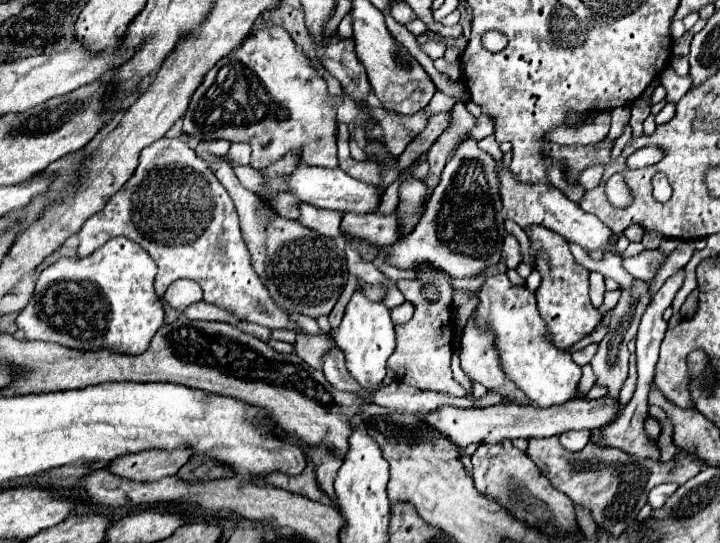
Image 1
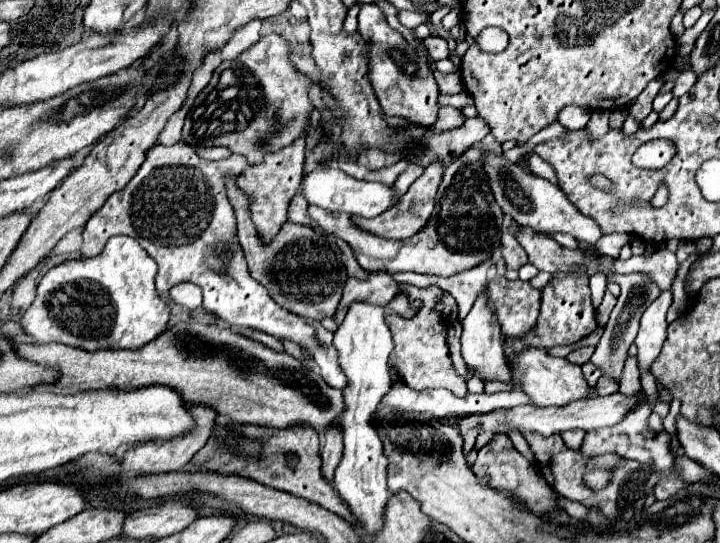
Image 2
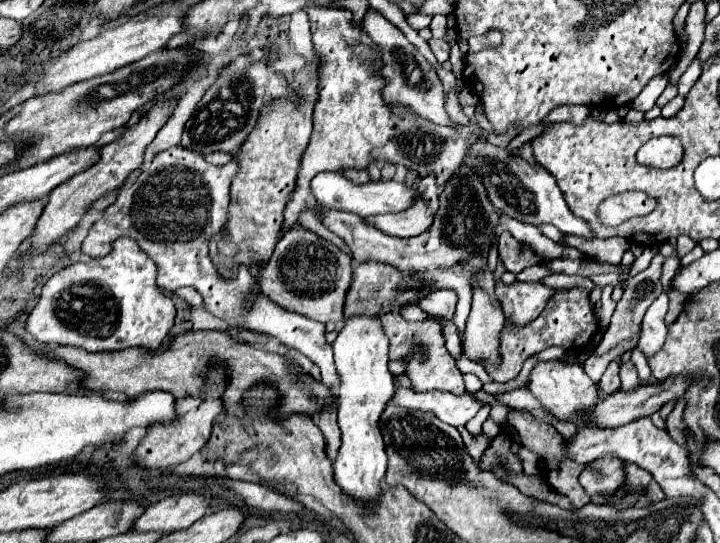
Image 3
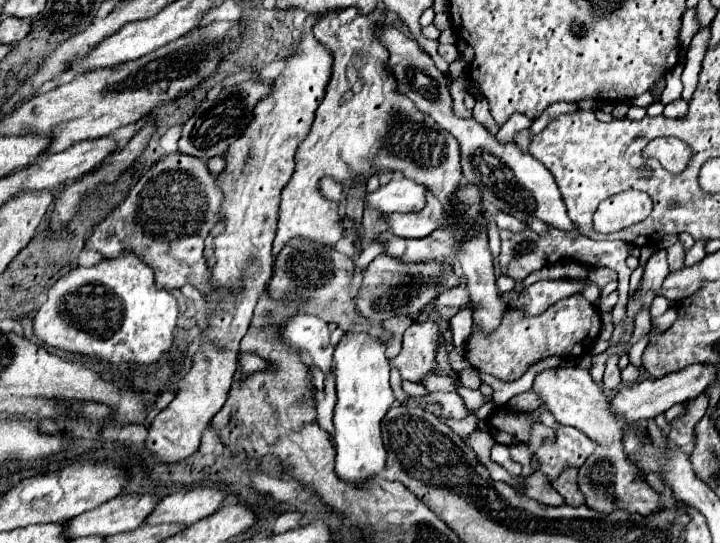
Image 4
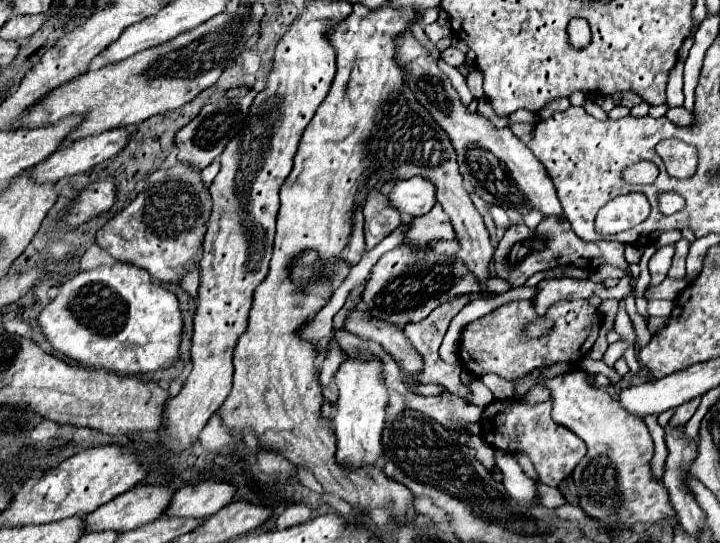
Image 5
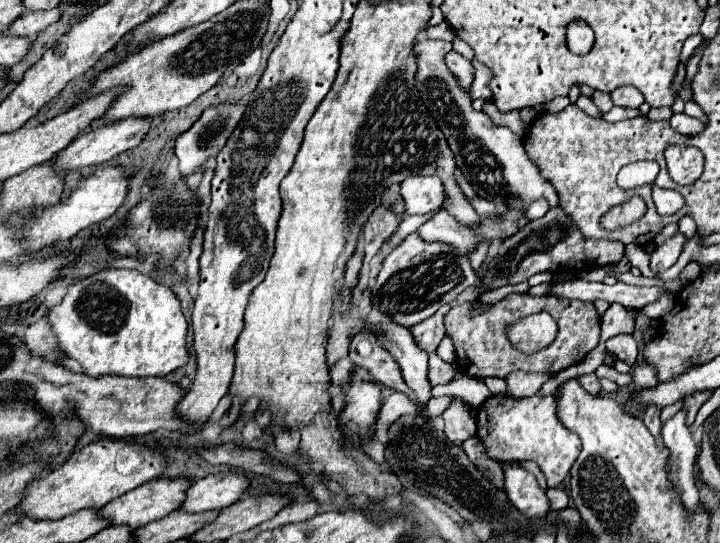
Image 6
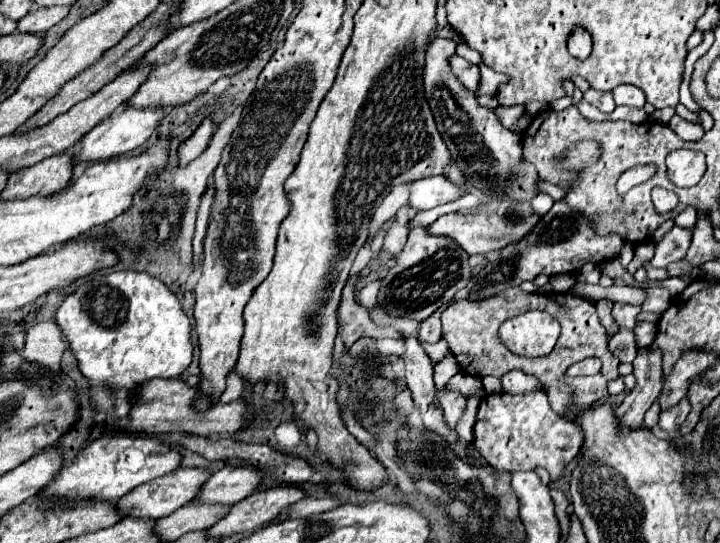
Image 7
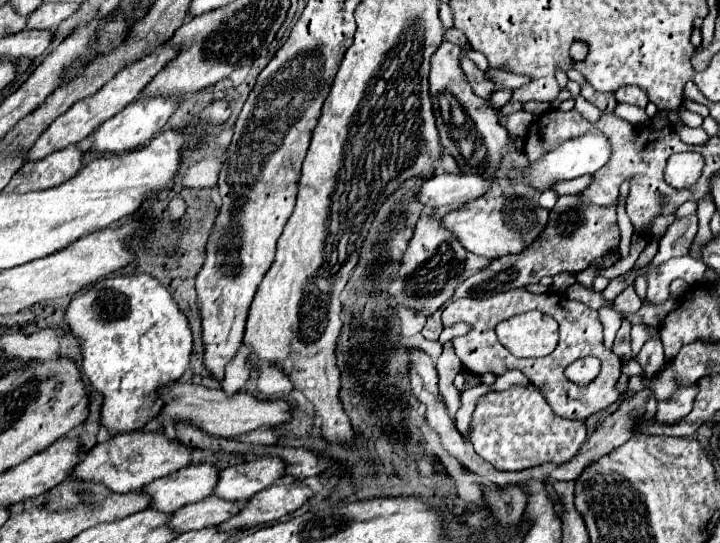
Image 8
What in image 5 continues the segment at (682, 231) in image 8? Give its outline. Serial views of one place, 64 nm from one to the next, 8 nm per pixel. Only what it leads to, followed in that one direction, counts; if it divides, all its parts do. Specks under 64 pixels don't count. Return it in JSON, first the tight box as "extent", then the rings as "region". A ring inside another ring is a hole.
{"extent":[648,244,676,286],"region":[[[674,244],[664,246],[664,248],[658,248],[658,250],[654,252],[654,256],[652,256],[650,262],[648,262],[648,270],[650,270],[650,276],[652,276],[650,286],[656,286],[656,284],[660,284],[660,280],[666,278],[668,268],[670,268],[670,264],[672,264],[674,252],[676,252],[676,246],[674,246]]]}

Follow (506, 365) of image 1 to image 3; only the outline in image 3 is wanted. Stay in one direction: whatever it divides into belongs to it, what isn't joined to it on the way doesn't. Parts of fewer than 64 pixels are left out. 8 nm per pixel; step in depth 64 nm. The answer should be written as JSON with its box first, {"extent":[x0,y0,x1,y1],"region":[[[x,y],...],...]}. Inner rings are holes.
{"extent":[496,282,600,426],"region":[[[502,282],[496,284],[496,296],[504,308],[504,316],[518,326],[540,316],[554,292],[554,288],[548,288],[542,282],[514,282],[510,286]],[[548,360],[548,362],[538,362],[536,368],[530,374],[532,382],[528,390],[542,402],[544,408],[548,408],[558,420],[572,422],[576,426],[586,424],[586,414],[594,410],[594,406],[600,402],[598,398],[598,388],[596,384],[588,378],[582,366],[570,366],[568,362],[560,360]]]}

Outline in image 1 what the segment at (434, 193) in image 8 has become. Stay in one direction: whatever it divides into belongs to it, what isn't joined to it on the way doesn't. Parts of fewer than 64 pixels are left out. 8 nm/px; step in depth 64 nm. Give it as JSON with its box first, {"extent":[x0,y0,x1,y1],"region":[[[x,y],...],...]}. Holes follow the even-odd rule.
{"extent":[288,166,382,214],"region":[[[298,166],[296,172],[288,178],[290,192],[296,194],[302,202],[308,202],[316,208],[338,210],[338,212],[354,212],[354,214],[374,214],[380,208],[382,192],[374,184],[360,182],[348,176],[340,168],[318,168],[318,166]]]}

